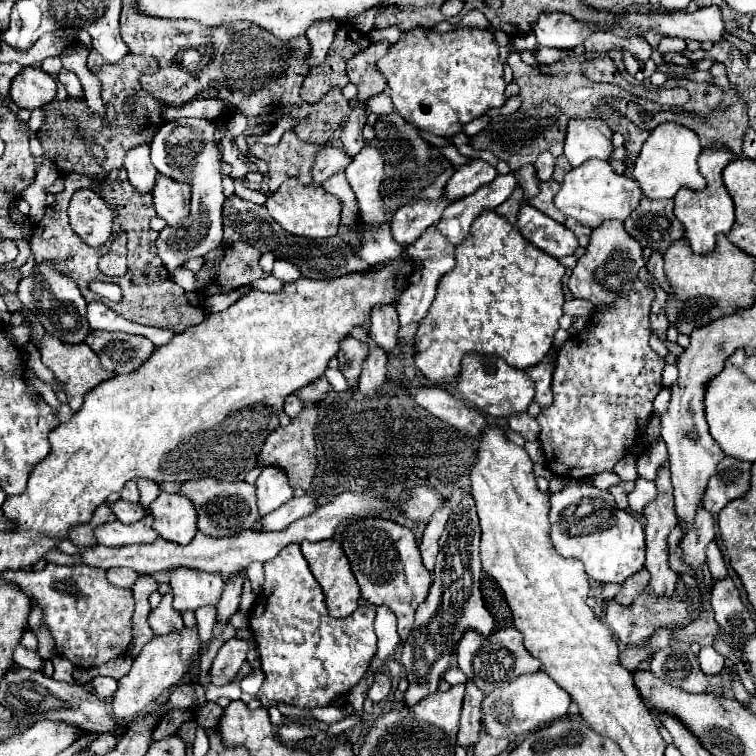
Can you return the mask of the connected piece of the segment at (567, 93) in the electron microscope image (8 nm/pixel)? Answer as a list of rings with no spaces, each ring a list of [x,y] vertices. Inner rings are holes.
[[[510,52],[508,56],[508,66],[514,72],[516,84],[520,86],[520,96],[522,96],[522,104],[520,108],[506,116],[498,116],[492,118],[490,124],[478,132],[476,136],[472,136],[468,140],[468,144],[474,150],[488,150],[492,152],[498,160],[504,160],[512,170],[518,170],[526,164],[534,164],[538,154],[544,150],[550,150],[556,158],[564,154],[564,132],[568,126],[568,118],[600,118],[604,120],[610,130],[614,132],[622,132],[626,138],[626,150],[630,154],[630,164],[636,160],[642,144],[648,138],[648,130],[642,130],[638,126],[634,126],[626,116],[622,116],[618,110],[614,110],[612,106],[608,106],[604,102],[606,96],[618,96],[618,98],[632,98],[636,100],[632,94],[628,94],[626,90],[612,86],[612,84],[598,84],[598,82],[590,82],[582,72],[580,72],[580,64],[588,58],[590,54],[582,54],[582,56],[570,56],[564,58],[552,66],[542,66],[542,68],[530,68],[520,60],[520,54]]]

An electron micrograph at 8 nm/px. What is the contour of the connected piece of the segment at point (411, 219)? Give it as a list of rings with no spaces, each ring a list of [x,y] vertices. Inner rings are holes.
[[[438,198],[438,200],[416,200],[402,206],[394,214],[390,224],[394,240],[402,246],[414,244],[428,226],[440,220],[446,204],[448,202],[444,198]]]

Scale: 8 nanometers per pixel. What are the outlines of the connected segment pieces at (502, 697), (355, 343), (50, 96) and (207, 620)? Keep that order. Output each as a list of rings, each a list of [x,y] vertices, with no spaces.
[[[542,670],[534,674],[522,674],[514,682],[500,686],[492,694],[488,694],[482,702],[486,732],[494,738],[508,738],[510,734],[524,734],[528,730],[538,730],[548,726],[550,722],[568,714],[570,696],[564,692],[548,674]]]
[[[346,336],[340,342],[338,362],[340,362],[340,372],[346,376],[346,380],[350,380],[350,382],[358,380],[366,354],[368,354],[366,342],[360,342],[360,340],[352,338],[352,336]]]
[[[28,66],[12,80],[10,98],[18,108],[42,108],[56,98],[56,82],[42,68]]]
[[[202,606],[196,614],[196,624],[200,632],[200,640],[208,642],[212,638],[212,628],[214,628],[214,606]]]

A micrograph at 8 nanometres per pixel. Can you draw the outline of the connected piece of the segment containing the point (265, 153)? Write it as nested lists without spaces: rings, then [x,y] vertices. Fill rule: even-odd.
[[[286,132],[282,136],[280,144],[266,146],[266,144],[256,142],[250,146],[250,152],[268,164],[268,174],[270,174],[268,188],[270,188],[270,192],[276,192],[280,188],[280,184],[290,176],[298,176],[298,180],[302,184],[312,184],[310,166],[314,162],[314,154],[320,148],[324,148],[324,146],[298,142],[298,138],[294,138],[294,134]]]

